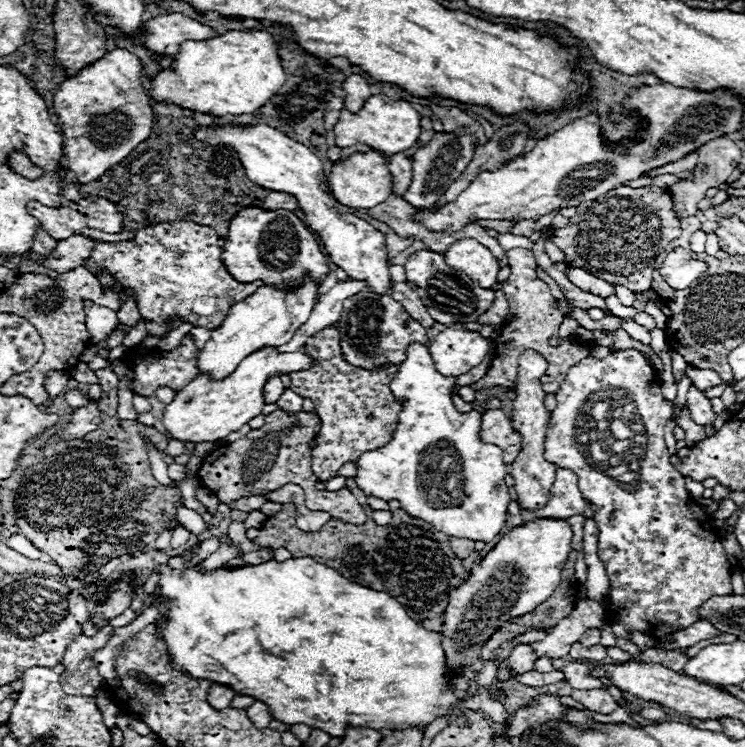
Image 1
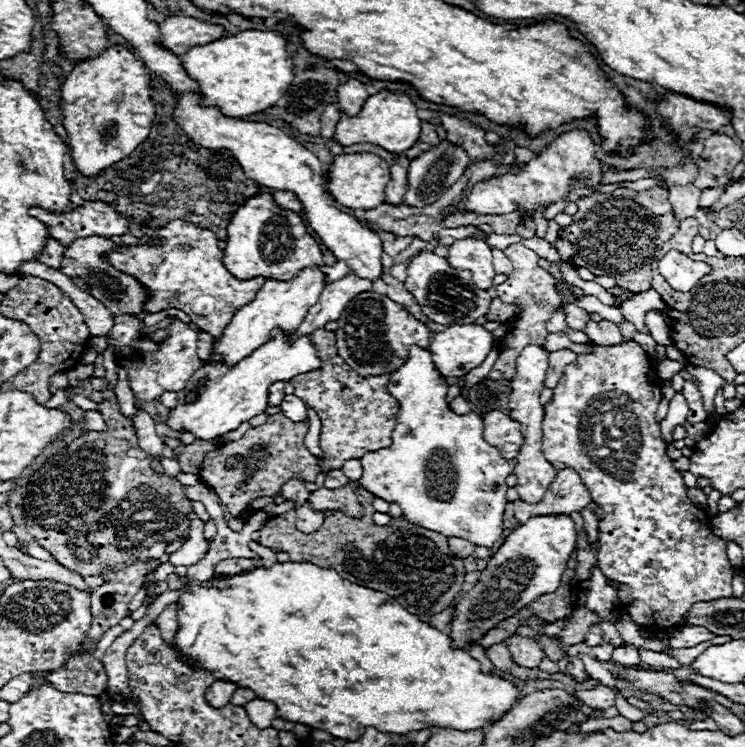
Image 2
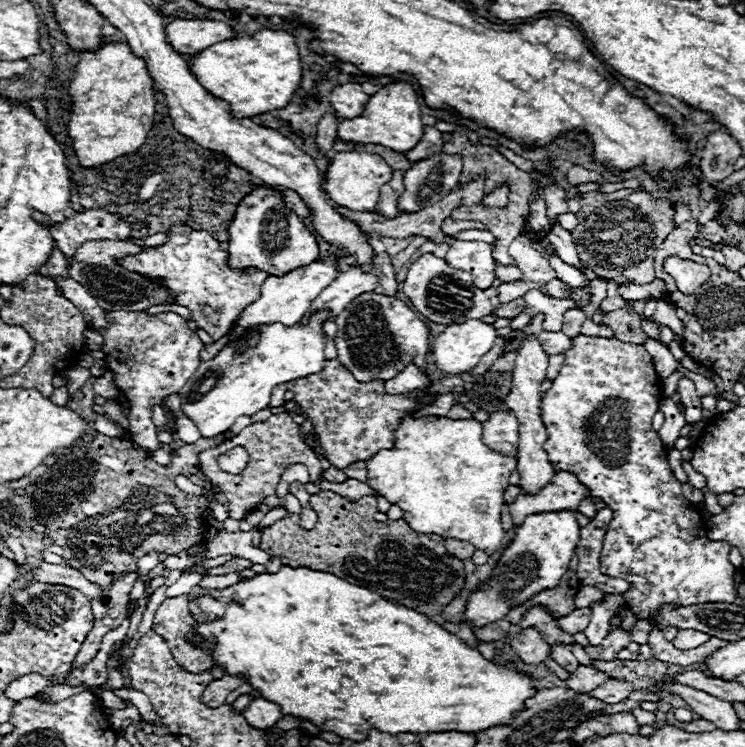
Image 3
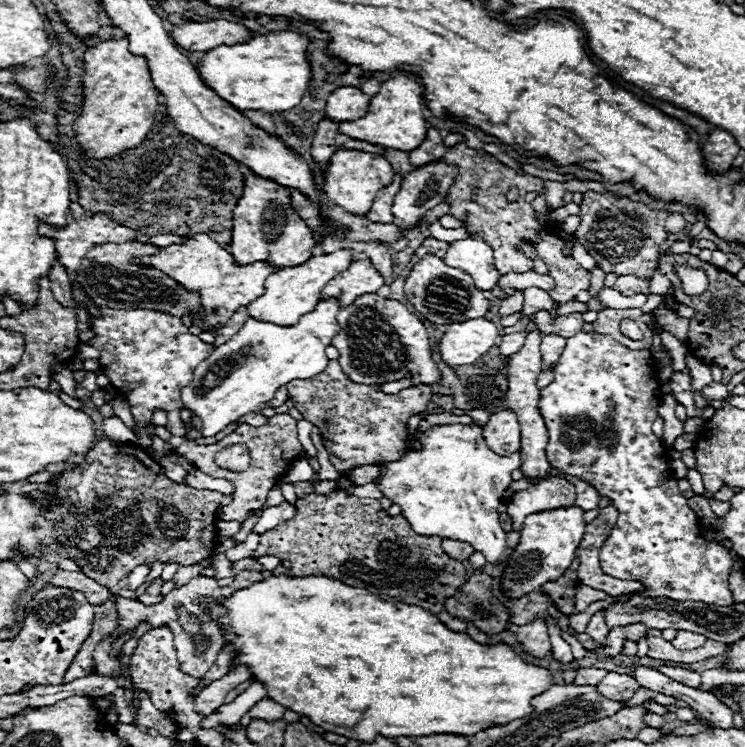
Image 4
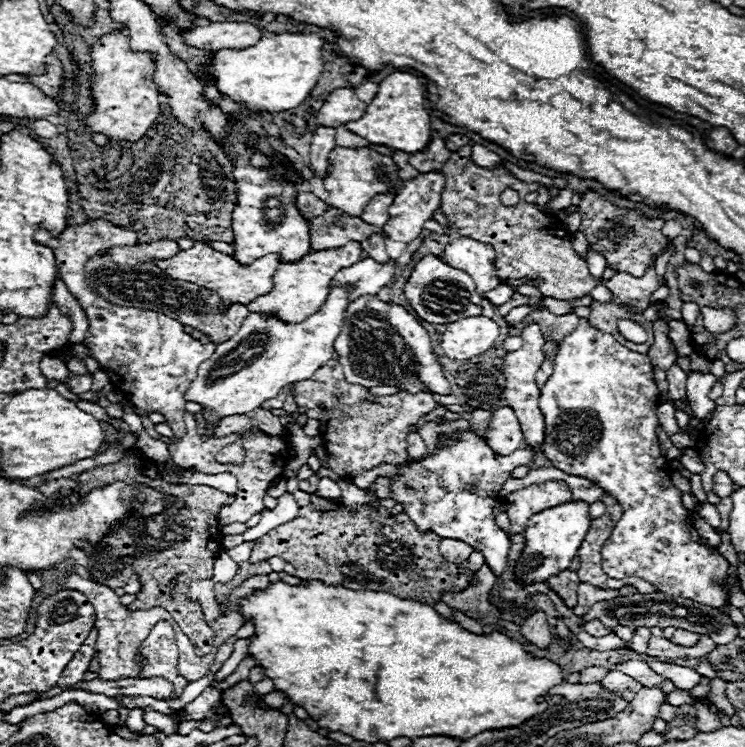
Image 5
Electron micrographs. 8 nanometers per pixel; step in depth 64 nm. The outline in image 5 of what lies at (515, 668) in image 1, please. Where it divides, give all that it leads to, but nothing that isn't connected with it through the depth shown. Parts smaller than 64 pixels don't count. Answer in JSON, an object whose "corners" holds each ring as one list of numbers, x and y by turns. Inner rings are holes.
{"corners":[[542,610,534,612,526,620,526,624,520,626,520,632,536,648,548,648,550,642,552,642,552,636,550,636,550,630,548,630,548,622,546,622,546,616,544,616]]}

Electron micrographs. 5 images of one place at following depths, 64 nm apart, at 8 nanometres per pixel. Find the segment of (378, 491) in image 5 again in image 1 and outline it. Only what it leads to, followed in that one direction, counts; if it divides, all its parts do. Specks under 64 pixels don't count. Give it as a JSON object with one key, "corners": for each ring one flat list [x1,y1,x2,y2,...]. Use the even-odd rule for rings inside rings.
{"corners":[[276,410,266,416,262,428,250,430,244,438,208,454,202,466,198,468,198,480,202,486,210,488,212,494,222,502,246,496,264,496,272,490,278,490,284,484,298,484,306,492,306,508,324,510,332,518,350,524,364,524,368,518,347,487,334,492,316,488,316,476,310,468,312,466,310,440,318,434,320,424,322,422,316,412,300,410,296,414,286,414,284,410]]}

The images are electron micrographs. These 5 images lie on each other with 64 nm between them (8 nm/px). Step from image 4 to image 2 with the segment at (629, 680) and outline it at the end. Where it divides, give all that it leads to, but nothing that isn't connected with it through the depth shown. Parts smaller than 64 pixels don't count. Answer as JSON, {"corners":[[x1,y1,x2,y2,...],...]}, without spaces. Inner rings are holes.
{"corners":[[598,684,592,690,578,690,574,692,576,698,582,698,582,702,594,710,606,710,614,706,614,692,602,684]]}

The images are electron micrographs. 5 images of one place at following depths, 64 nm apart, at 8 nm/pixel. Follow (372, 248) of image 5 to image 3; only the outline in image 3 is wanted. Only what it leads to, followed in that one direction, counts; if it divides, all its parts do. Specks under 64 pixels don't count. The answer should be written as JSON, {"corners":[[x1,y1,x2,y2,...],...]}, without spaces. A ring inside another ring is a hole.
{"corners":[[376,254,374,262,376,262,374,274,378,274,378,280,384,286,384,294,386,296,396,296,396,292,398,292,398,280,396,280,396,272,394,272,394,268,390,264,390,258,384,258,384,256]]}

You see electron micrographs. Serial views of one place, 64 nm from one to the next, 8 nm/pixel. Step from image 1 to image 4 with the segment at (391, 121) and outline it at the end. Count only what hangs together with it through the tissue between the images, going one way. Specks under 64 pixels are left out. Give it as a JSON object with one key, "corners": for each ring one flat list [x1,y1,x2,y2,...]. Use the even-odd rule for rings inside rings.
{"corners":[[406,76,390,78,382,84,380,92,372,96,368,112,360,120,340,122,338,132,354,140,366,140,384,148,412,152,426,138,426,120,422,116,422,86]]}

